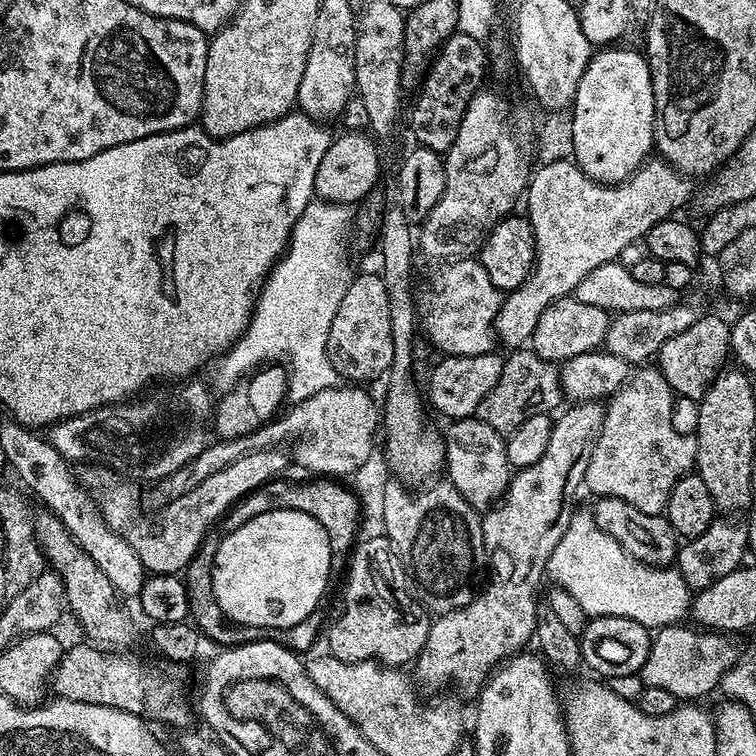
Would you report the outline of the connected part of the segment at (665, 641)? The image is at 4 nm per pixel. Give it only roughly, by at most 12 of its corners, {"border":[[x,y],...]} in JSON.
{"border":[[664,625],[645,687],[699,701],[738,662],[727,635]]}

